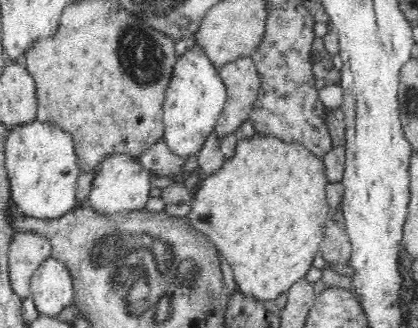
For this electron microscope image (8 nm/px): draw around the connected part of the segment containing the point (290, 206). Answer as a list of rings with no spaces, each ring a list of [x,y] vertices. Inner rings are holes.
[[[254,130],[252,134],[248,134],[242,138],[238,138],[236,140],[236,146],[233,147],[232,152],[233,154],[230,155],[228,159],[225,158],[225,160],[220,164],[220,166],[216,168],[216,170],[212,172],[212,174],[202,175],[201,182],[199,182],[192,191],[192,201],[190,202],[190,210],[188,210],[188,213],[184,216],[184,218],[187,219],[187,222],[189,222],[190,226],[200,231],[200,233],[206,235],[206,237],[208,237],[209,240],[215,244],[215,247],[218,250],[220,250],[220,252],[222,252],[222,254],[229,262],[230,268],[232,268],[235,282],[237,283],[239,289],[246,294],[252,294],[254,297],[257,298],[257,300],[261,300],[263,302],[267,299],[274,299],[279,295],[279,293],[286,293],[288,288],[292,286],[292,284],[294,284],[296,280],[300,280],[300,278],[304,277],[307,273],[307,270],[310,268],[310,266],[312,266],[314,256],[316,256],[316,253],[319,252],[319,244],[323,241],[323,238],[325,236],[325,222],[329,217],[329,204],[327,201],[327,184],[329,183],[329,180],[327,179],[325,173],[325,164],[323,163],[322,159],[317,158],[314,155],[314,152],[312,152],[307,146],[304,146],[303,143],[300,143],[295,139],[280,138],[278,134],[272,134],[271,132],[264,132],[264,134],[262,134],[261,132]]]

